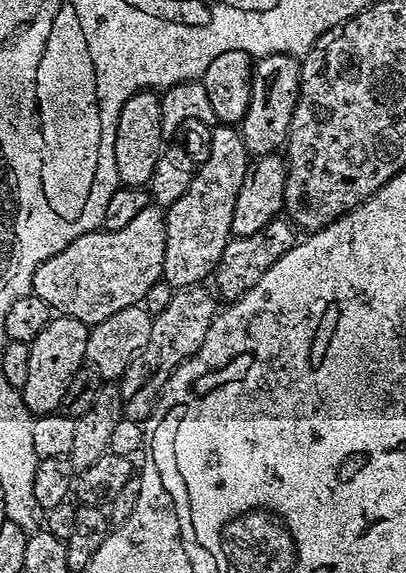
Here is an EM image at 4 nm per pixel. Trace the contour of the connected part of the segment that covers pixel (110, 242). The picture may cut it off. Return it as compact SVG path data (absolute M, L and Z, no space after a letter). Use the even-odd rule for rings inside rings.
M156 206L144 208L135 214L132 222L127 222L127 226L123 226L123 230L115 230L114 232L107 232L104 230L94 230L92 232L85 232L79 238L75 238L69 243L59 254L55 254L51 258L41 261L41 265L35 270L33 275L33 291L32 295L38 296L44 304L48 304L54 313L62 316L70 316L79 322L87 325L98 324L107 318L111 318L111 314L119 314L119 310L124 308L132 308L140 305L144 301L147 290L151 290L151 286L155 286L162 279L161 271L163 270L163 258L165 257L165 212L162 209L157 209Z

